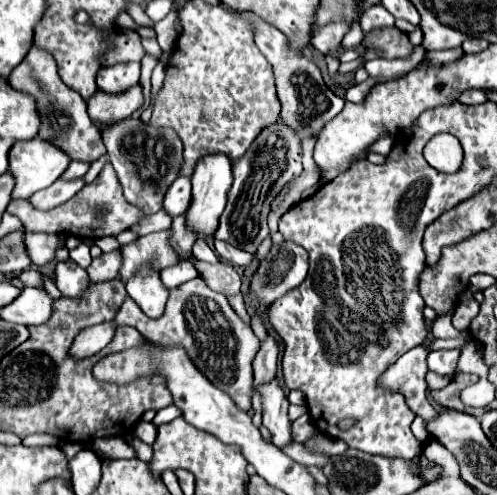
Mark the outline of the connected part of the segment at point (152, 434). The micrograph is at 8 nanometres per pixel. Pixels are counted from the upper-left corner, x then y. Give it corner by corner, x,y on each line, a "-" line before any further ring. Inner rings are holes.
138,421
138,423
136,423
136,427
134,427
134,435
136,435
140,441
144,441
144,443
152,445
152,443
154,443
154,439
156,439
156,427
154,427
154,423

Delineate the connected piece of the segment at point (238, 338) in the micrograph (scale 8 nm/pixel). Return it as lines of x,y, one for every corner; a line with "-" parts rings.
200,277
186,281
176,289
170,289
166,311
160,319
146,317
142,309
128,297
112,323
102,323
80,331
80,335
74,339
70,347
70,353
76,357
94,355
96,351
100,351
110,343
118,325
136,327
146,339
150,339
156,345
182,347
208,381
212,381
216,387
222,387
222,391
226,391
240,409
244,411
250,409
252,359
260,347
258,337
232,311
226,297
208,289
208,285

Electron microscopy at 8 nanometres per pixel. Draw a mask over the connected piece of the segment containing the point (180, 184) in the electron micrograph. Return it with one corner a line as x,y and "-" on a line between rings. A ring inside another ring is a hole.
178,177
170,189
166,191
164,195
164,201
162,201
162,211
166,211
168,215
176,217
176,215
182,215
184,213
184,207
188,207
188,199
192,199
192,185
190,185
190,179
182,179

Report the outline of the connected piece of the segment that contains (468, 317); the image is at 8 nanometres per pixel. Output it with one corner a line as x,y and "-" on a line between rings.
472,299
472,301
464,301
456,307
454,311
454,317
452,317
452,325
458,329
458,331
466,331
470,325
470,321
478,315
478,303

